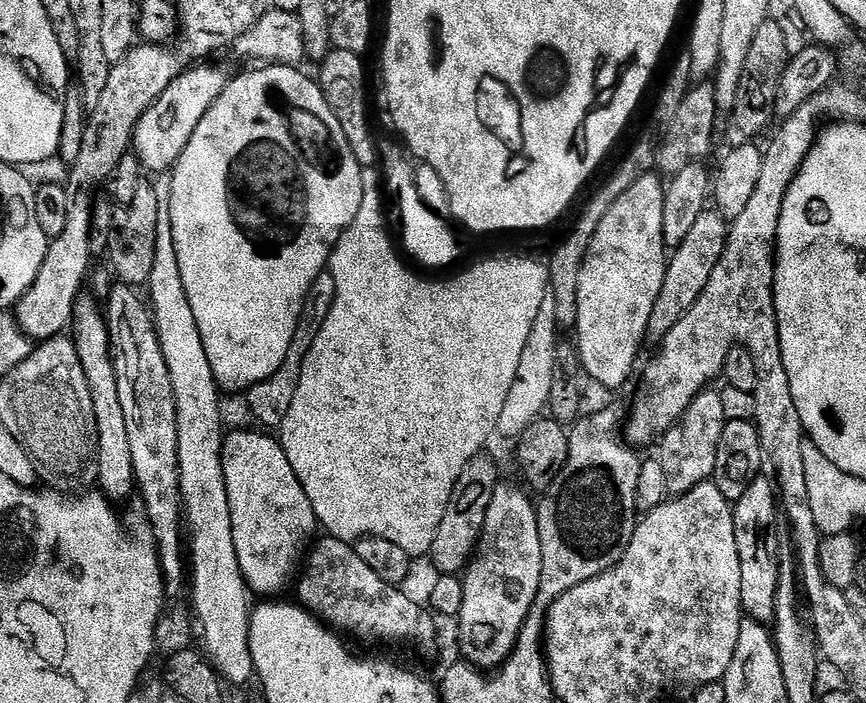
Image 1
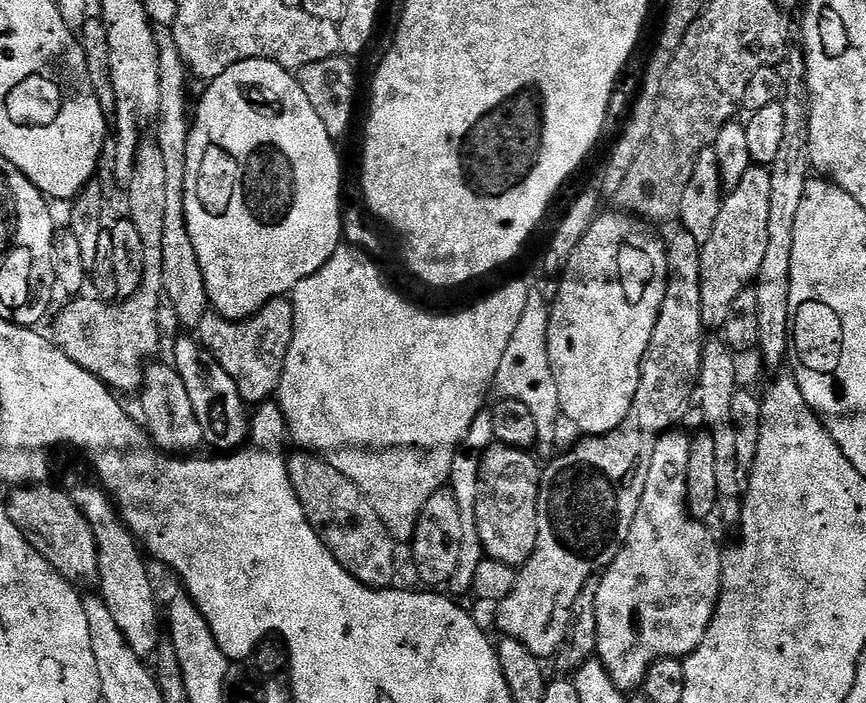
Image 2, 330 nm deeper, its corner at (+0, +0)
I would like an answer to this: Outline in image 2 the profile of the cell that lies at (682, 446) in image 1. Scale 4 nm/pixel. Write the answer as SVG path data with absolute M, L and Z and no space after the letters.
M764 166L746 170L742 182L723 197L718 210L718 222L714 222L714 234L700 249L702 262L702 322L705 329L723 329L724 323L736 305L738 294L753 287L766 246L770 243L770 178L771 171Z

